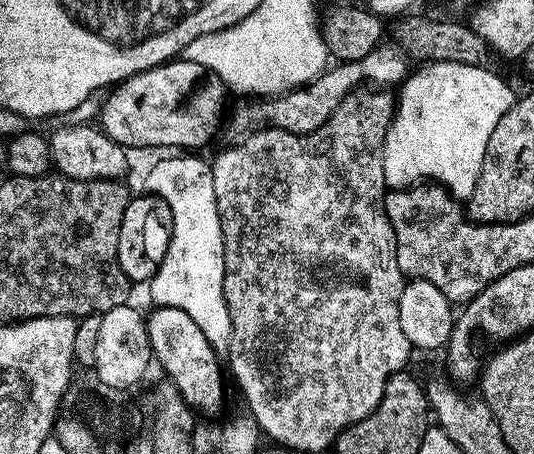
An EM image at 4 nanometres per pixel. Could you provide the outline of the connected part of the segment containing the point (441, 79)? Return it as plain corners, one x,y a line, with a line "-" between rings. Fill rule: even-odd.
429,62
409,73
399,87
398,101
394,106
392,122
384,137
385,187
402,190
427,180
451,192
457,200
467,200
478,184
482,164
486,156
486,144
490,144
490,132
510,112
518,97
487,65
475,66
461,62

